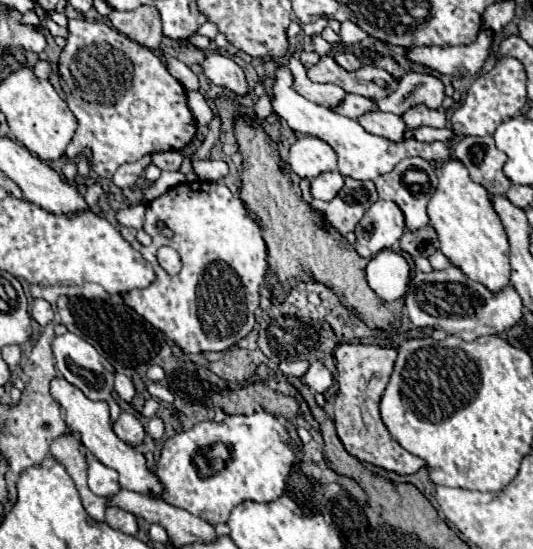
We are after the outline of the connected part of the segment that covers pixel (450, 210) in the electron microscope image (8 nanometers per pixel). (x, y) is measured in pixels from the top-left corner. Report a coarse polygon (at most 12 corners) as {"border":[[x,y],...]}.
{"border":[[440,165],[428,205],[440,251],[490,291],[510,247],[490,193]]}

